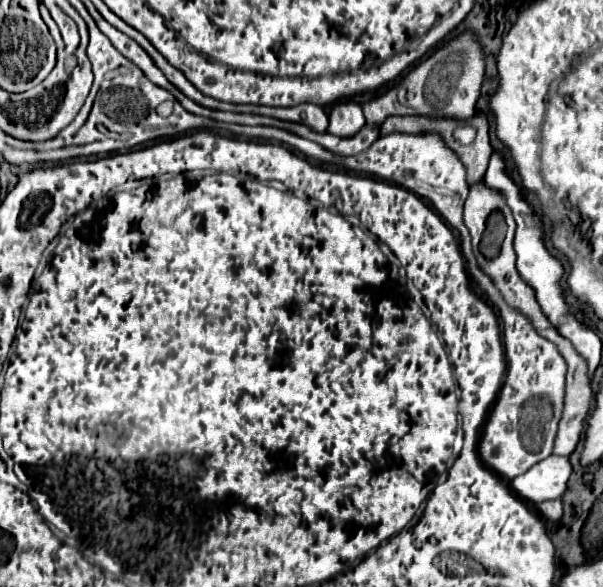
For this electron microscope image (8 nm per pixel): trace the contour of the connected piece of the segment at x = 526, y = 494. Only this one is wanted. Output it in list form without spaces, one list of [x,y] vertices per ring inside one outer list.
[[[550,455],[542,459],[524,475],[512,479],[512,489],[524,497],[526,501],[538,505],[548,499],[558,499],[566,491],[566,481],[572,473],[572,465],[568,457]]]

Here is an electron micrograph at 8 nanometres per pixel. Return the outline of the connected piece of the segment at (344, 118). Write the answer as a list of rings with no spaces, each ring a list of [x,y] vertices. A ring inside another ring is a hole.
[[[344,101],[336,103],[328,115],[330,125],[328,131],[338,137],[350,137],[360,131],[360,127],[366,123],[362,115],[362,107],[356,101]]]

